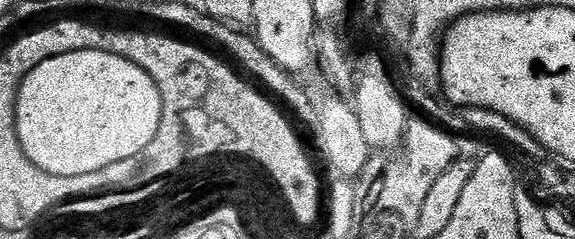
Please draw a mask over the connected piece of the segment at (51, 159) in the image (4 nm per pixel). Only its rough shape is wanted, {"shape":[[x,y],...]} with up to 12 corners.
{"shape":[[101,50],[24,77],[31,162],[82,176],[143,155],[155,80]]}

